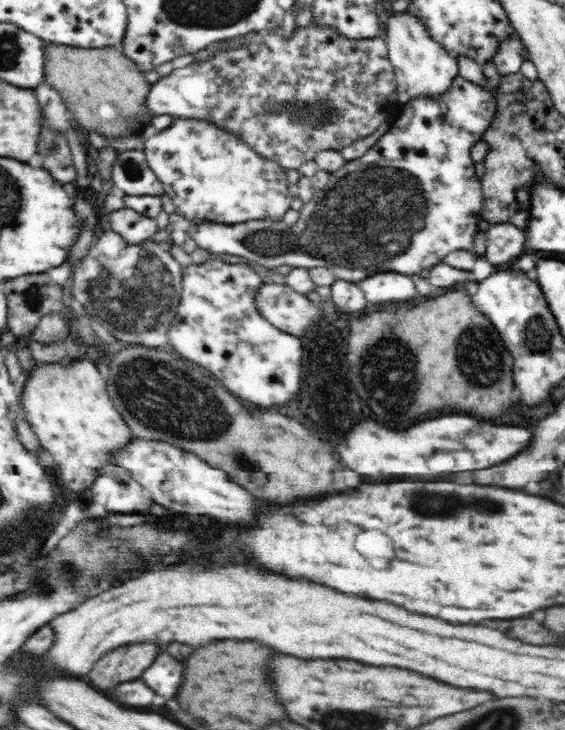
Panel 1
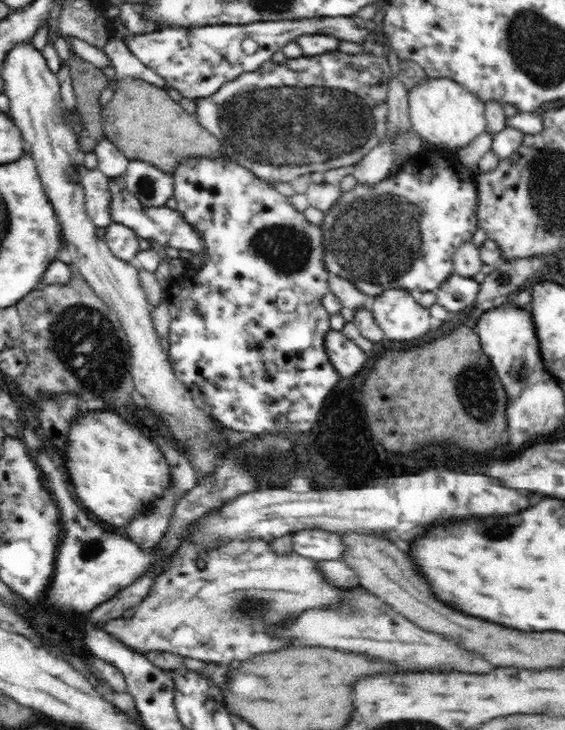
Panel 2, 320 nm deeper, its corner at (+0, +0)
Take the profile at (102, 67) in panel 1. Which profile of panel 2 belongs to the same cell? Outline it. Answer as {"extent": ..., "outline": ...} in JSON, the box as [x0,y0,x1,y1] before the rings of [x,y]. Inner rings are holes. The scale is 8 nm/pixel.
{"extent":[101,78,226,175],"outline":[[[122,78],[115,80],[108,89],[112,89],[114,96],[108,100],[106,106],[101,106],[102,127],[106,140],[114,143],[122,154],[130,160],[141,160],[150,163],[169,175],[176,170],[176,166],[186,160],[186,158],[214,158],[225,156],[226,151],[222,149],[220,140],[216,139],[210,131],[207,131],[198,123],[195,115],[185,110],[183,103],[174,101],[166,88],[158,87],[154,84],[144,82],[144,80],[134,80],[133,78]]]}

